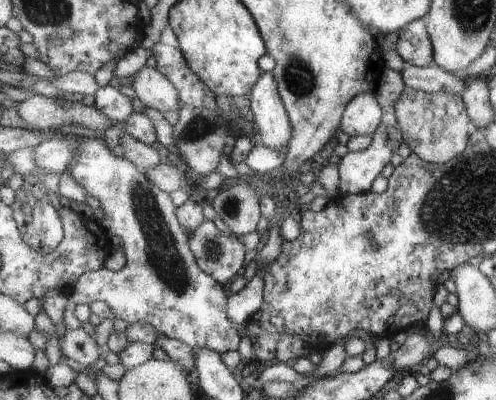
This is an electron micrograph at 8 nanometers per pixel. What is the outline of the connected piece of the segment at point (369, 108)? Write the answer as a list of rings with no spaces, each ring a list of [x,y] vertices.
[[[373,91],[359,94],[346,105],[341,120],[341,130],[351,137],[372,136],[381,125],[383,114],[381,103]]]

